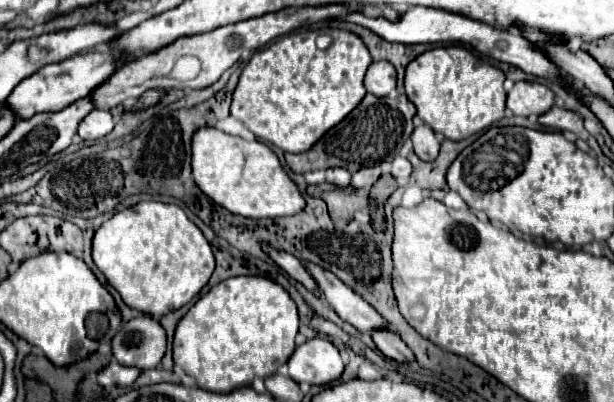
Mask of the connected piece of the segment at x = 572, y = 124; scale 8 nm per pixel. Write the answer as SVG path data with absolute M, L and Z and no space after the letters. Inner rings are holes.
M552 106L546 114L542 114L540 118L538 118L538 122L542 124L542 126L548 126L548 128L556 128L556 130L570 130L570 132L574 132L578 138L582 138L582 140L588 140L588 132L586 132L586 128L584 128L584 124L582 124L582 118L578 116L578 114L574 114L574 112L570 112L570 110L564 110L564 108L556 108L556 106Z

